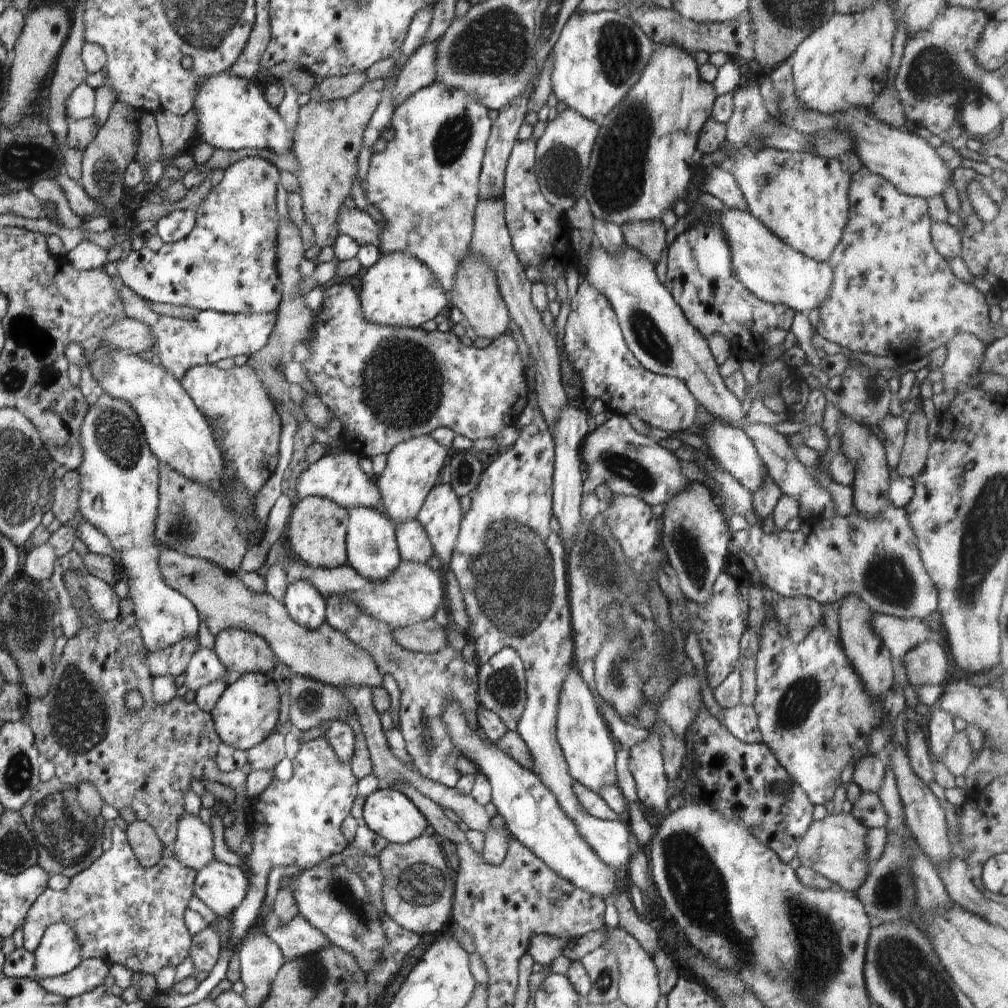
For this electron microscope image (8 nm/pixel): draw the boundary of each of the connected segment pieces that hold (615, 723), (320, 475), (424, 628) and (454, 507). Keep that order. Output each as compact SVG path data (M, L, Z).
M599 699L599 703L602 704L603 718L609 726L615 744L621 744L625 749L629 749L635 747L641 740L647 739L647 736L651 733L622 720L612 705L602 702L601 699Z
M326 453L320 460L309 465L297 480L296 501L307 496L319 496L332 499L342 508L372 507L381 509L381 492L376 482L371 481L361 469L360 458L355 453Z
M434 619L391 630L391 637L402 647L417 653L435 653L448 645L446 628Z
M437 484L428 493L416 520L427 532L433 555L448 566L463 514L460 498L449 484Z

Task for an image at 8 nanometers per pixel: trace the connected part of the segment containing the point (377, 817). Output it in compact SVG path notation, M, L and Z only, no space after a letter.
M394 788L377 789L365 798L363 804L363 819L372 832L385 838L388 843L404 844L418 838L426 828L427 820L414 806L414 803L403 793Z

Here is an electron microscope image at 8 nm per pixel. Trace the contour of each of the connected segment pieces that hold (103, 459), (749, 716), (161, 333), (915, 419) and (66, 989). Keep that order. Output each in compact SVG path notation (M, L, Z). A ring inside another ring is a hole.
M102 393L98 400L94 404L91 404L82 424L82 430L80 430L80 440L82 440L83 446L83 462L80 467L77 468L79 474L79 483L81 484L81 489L79 490L78 497L78 513L88 521L92 526L95 526L102 534L106 536L108 542L112 545L113 550L117 553L116 563L119 565L119 570L121 574L127 577L128 582L128 594L132 600L133 615L136 619L136 626L141 630L141 637L144 646L148 651L159 651L165 648L175 645L178 641L183 638L196 638L198 632L198 626L201 623L200 618L197 617L196 607L193 602L190 602L188 598L182 596L177 590L169 587L165 580L161 577L159 568L157 566L157 559L159 558L162 546L157 544L155 541L155 520L157 517L157 508L159 505L159 466L160 461L157 456L150 450L147 443L147 435L145 434L133 434L130 427L130 408L126 408L126 401L122 399L117 399L116 397L110 396L108 393Z
M738 703L732 708L722 709L718 720L738 740L745 743L762 743L757 718L758 715L752 705Z
M124 285L119 292L123 302L123 311L126 317L146 323L149 326L152 336L155 338L152 351L155 353L155 362L166 370L170 371L178 380L182 380L186 371L193 369L195 366L202 366L220 362L222 358L236 358L236 356L248 356L258 352L269 341L270 335L275 327L276 313L252 313L232 314L221 313L206 309L200 311L194 319L183 319L178 317L169 317L166 315L156 314L150 307L150 302L138 296L128 285Z
M922 408L907 416L904 446L895 468L900 477L914 478L924 470L930 444L927 435L928 424Z
M84 959L74 971L42 979L40 984L48 992L59 994L67 1000L104 984L109 974L109 967L102 959Z

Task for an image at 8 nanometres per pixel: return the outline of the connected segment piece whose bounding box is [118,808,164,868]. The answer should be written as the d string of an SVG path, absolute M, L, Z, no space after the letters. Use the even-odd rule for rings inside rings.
M120 808L118 813L128 824L124 831L139 863L144 868L154 866L162 858L162 848L164 847L155 828L152 828L147 822L138 821L132 808Z

